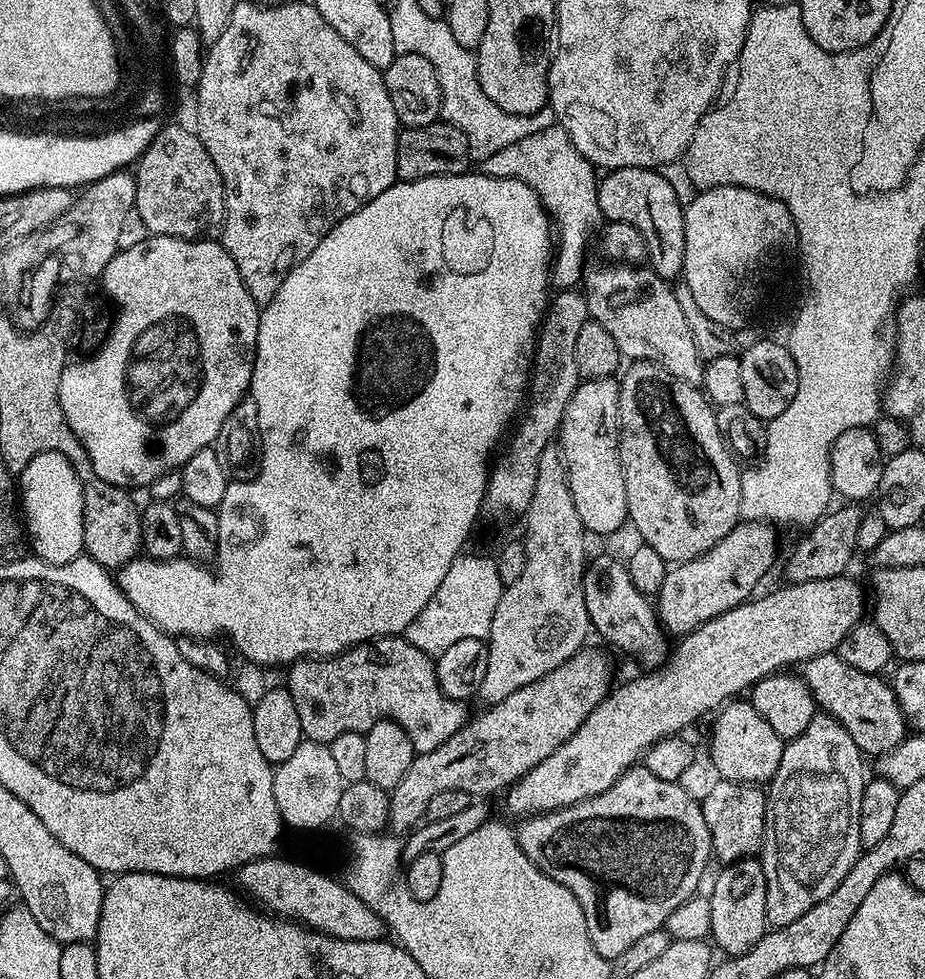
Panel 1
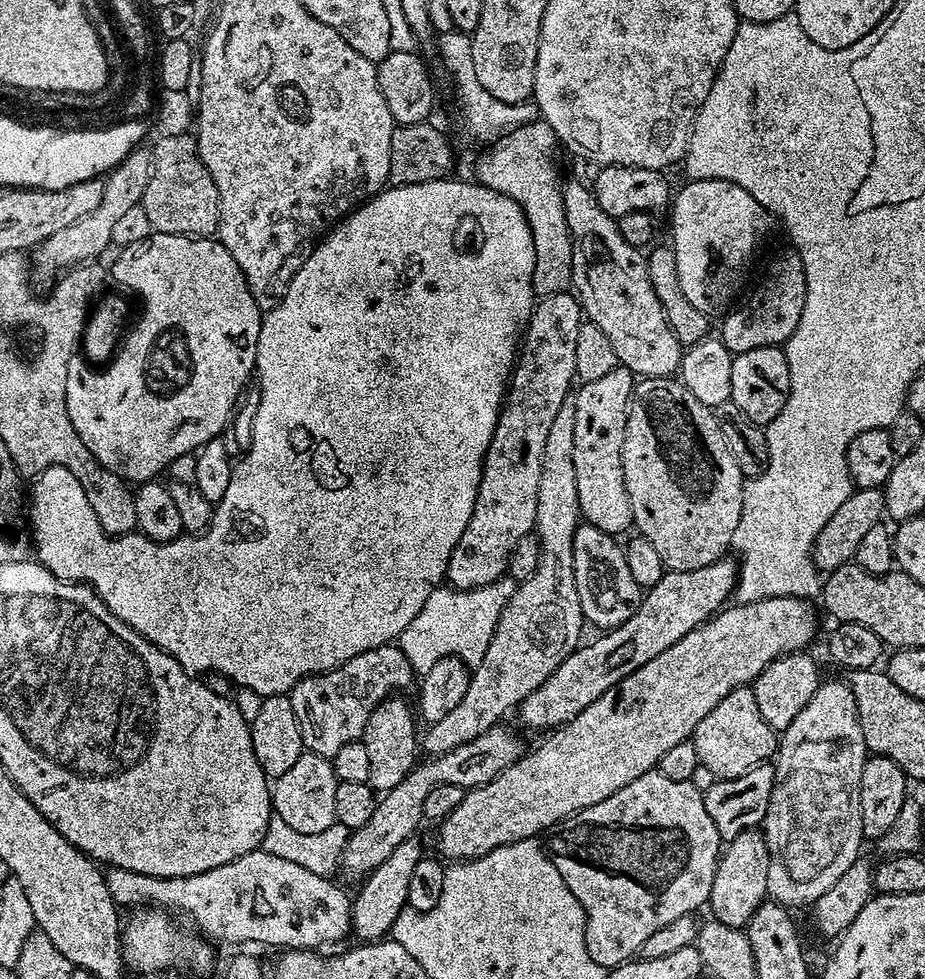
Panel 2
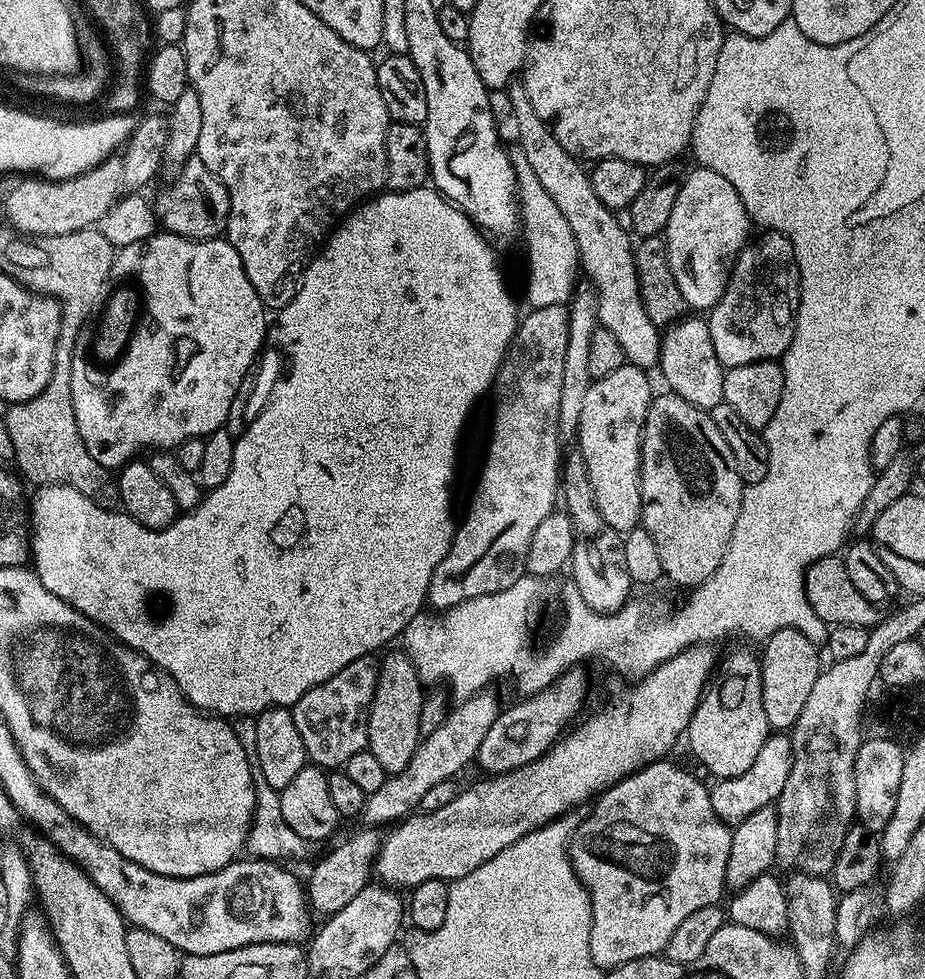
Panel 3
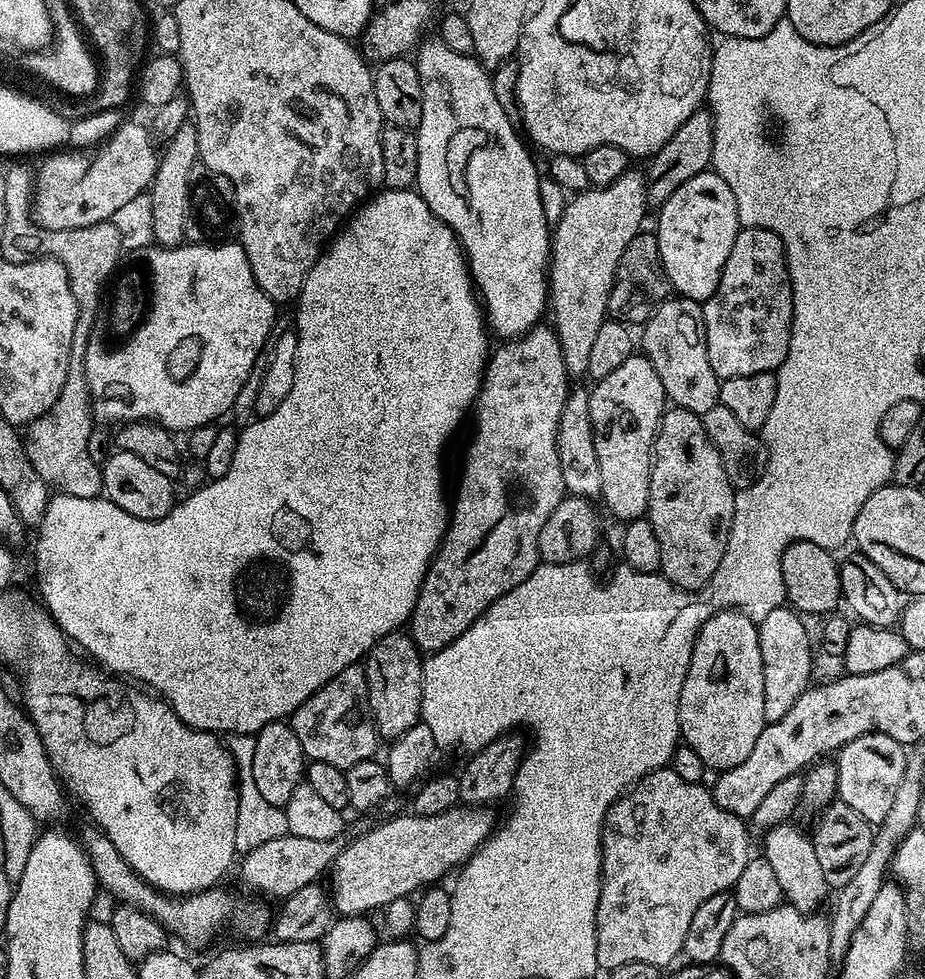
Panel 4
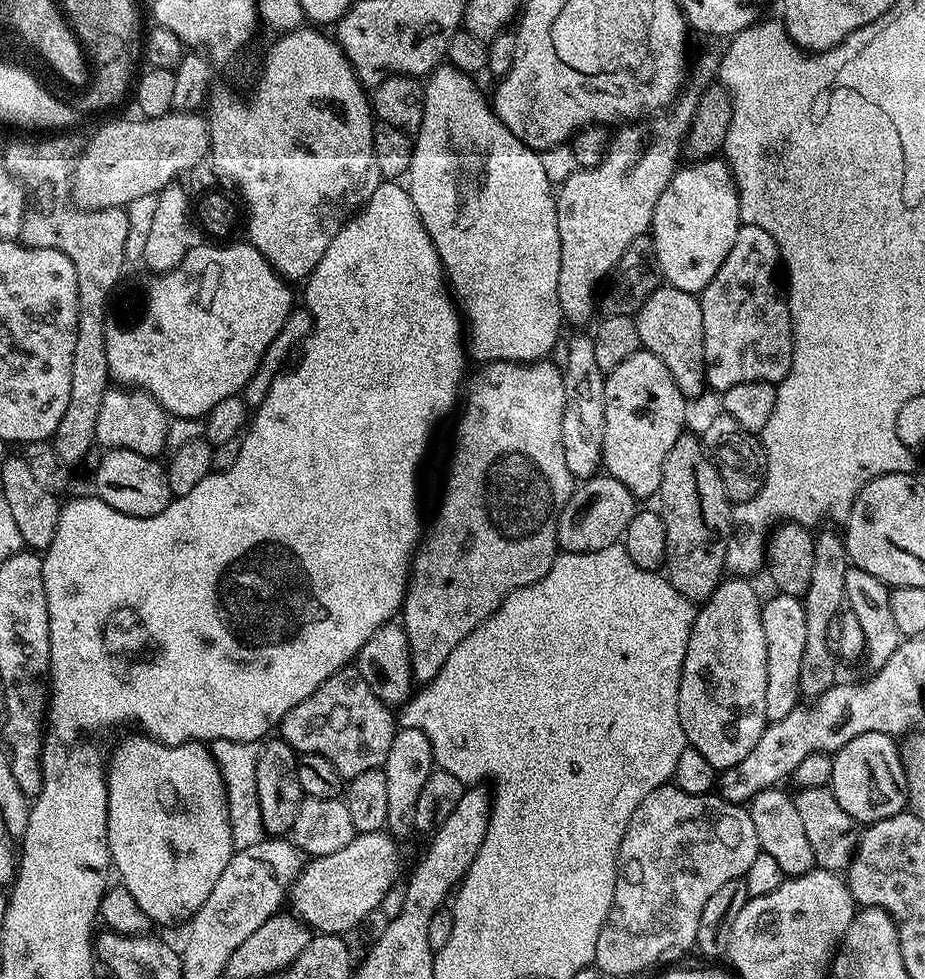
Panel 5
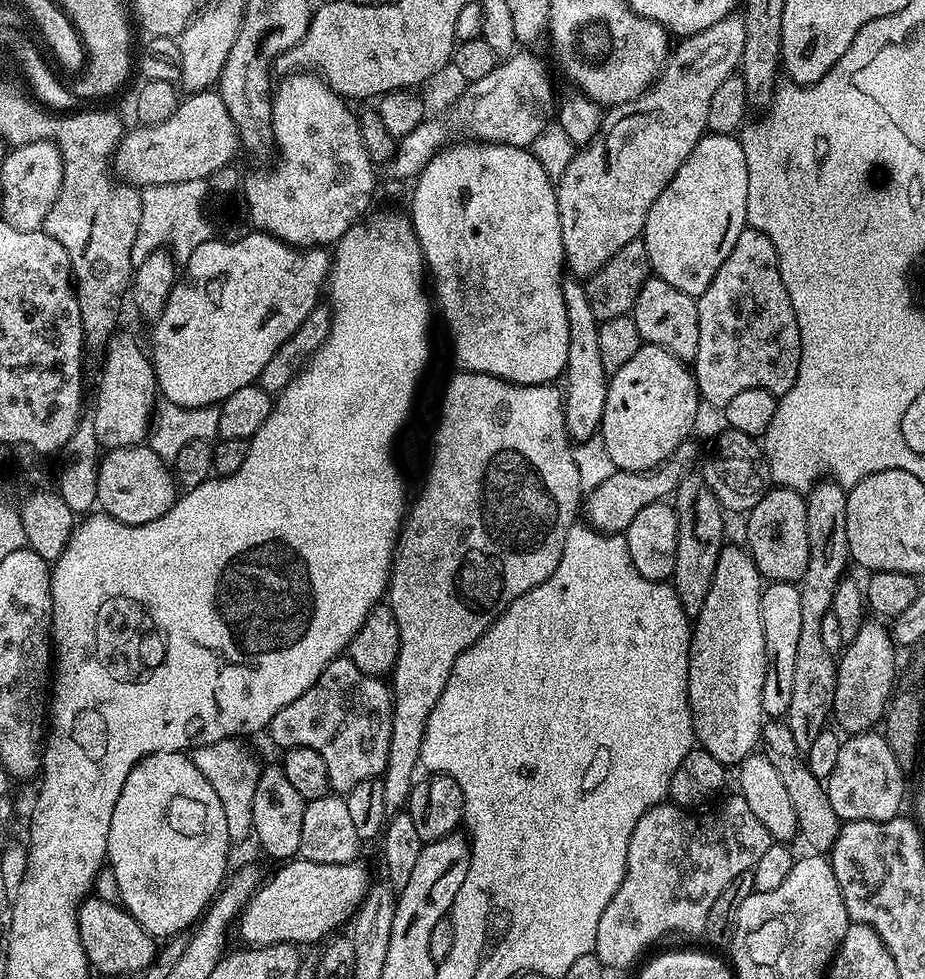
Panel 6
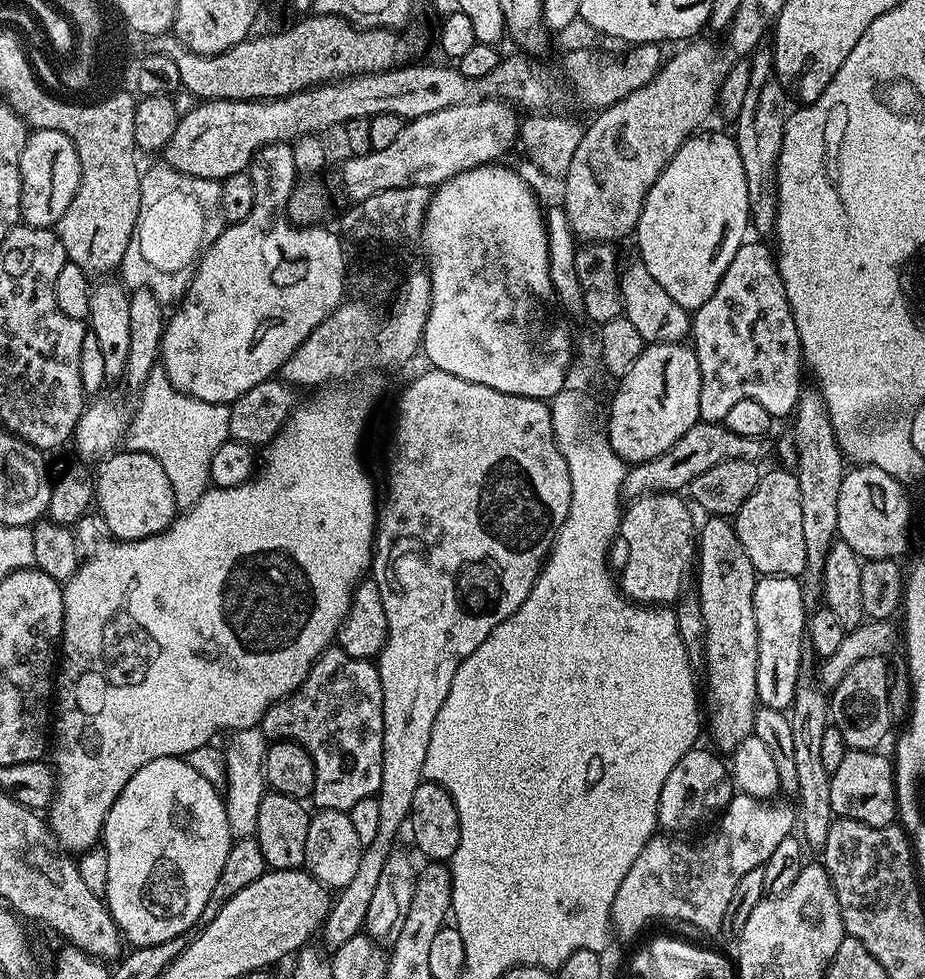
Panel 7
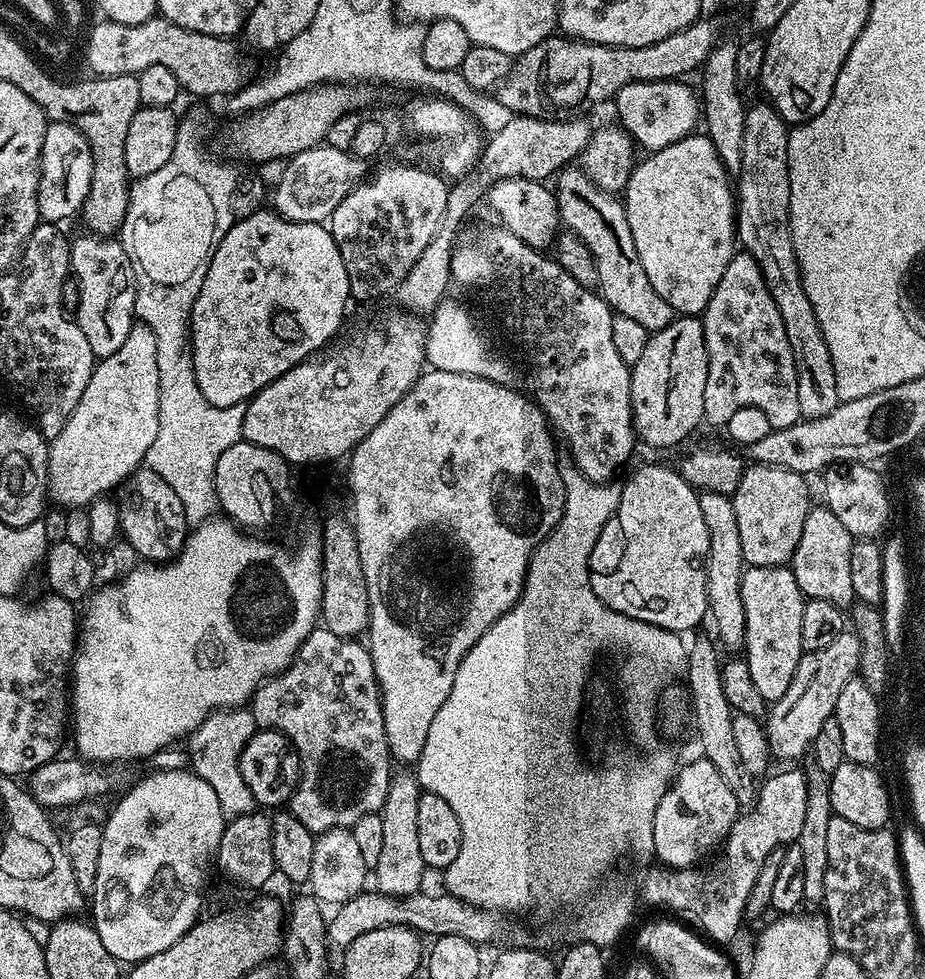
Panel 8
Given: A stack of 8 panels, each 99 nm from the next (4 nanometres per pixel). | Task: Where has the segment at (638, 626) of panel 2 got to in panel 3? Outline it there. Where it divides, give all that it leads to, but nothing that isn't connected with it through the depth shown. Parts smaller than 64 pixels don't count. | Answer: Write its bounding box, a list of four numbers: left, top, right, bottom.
[475,667,588,776]

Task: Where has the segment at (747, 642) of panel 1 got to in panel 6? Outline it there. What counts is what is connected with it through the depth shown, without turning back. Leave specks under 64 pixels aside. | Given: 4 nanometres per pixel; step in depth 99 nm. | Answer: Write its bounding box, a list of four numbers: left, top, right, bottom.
[238,858,370,946]

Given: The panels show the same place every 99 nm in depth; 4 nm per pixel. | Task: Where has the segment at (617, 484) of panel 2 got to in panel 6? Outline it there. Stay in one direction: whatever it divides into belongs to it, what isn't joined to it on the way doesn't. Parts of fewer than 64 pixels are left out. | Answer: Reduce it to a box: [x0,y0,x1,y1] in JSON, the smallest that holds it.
[598,343,702,472]

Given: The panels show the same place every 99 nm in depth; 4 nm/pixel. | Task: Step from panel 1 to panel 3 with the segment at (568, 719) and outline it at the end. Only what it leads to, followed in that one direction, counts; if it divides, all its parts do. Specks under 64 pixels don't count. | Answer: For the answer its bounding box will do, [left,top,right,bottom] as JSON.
[306,826,382,918]

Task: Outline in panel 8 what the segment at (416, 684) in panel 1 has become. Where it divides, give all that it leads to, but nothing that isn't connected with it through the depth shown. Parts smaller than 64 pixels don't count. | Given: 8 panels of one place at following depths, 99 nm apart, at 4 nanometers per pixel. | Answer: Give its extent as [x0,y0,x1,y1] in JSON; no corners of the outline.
[250,626,394,834]

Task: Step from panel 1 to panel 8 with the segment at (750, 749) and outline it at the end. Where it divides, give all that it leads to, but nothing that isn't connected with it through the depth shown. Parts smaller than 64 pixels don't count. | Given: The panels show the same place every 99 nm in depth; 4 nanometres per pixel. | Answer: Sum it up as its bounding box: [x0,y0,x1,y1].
[699,493,746,650]

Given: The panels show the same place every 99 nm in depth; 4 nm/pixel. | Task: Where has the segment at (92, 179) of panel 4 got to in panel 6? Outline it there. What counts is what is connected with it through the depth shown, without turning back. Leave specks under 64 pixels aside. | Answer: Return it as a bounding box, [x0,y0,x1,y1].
[112,91,242,190]

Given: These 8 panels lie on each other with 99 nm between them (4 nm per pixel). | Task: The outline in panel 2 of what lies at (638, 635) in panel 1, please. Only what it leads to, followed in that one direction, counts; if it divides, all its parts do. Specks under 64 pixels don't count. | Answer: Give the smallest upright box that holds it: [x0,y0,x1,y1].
[574,522,642,630]

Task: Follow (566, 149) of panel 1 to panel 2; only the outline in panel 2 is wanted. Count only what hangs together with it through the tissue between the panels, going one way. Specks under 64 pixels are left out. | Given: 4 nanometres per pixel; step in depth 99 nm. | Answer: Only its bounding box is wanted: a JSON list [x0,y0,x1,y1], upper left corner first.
[475,119,572,297]

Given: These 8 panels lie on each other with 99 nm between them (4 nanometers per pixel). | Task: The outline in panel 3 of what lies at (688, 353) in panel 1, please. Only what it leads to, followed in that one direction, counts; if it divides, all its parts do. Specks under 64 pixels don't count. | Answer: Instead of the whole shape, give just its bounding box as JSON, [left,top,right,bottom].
[507,83,662,370]

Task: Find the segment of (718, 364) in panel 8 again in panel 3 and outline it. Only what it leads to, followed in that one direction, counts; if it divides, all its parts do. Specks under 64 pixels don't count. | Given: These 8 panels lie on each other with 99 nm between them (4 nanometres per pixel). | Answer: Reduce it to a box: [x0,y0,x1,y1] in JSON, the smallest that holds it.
[707,230,800,370]

